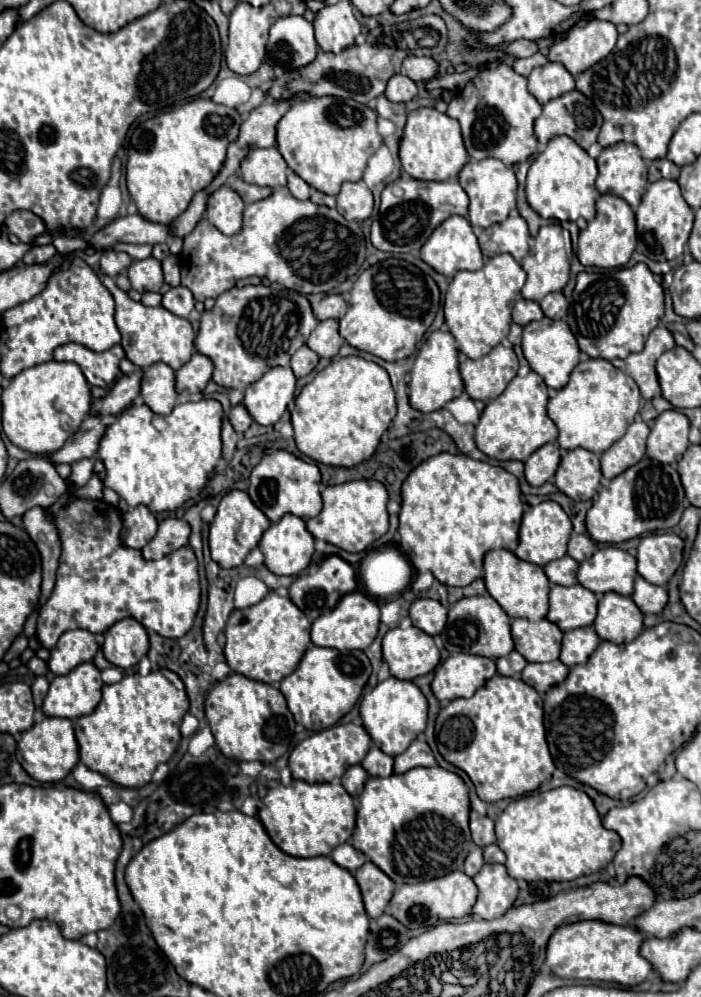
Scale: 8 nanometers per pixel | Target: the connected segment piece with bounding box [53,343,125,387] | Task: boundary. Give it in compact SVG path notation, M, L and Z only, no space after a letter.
M65 343L59 345L53 353L55 361L71 361L77 363L89 381L89 385L99 387L111 387L115 383L115 377L119 377L119 361L125 357L121 345L113 345L107 351L91 351L85 345L79 343Z

